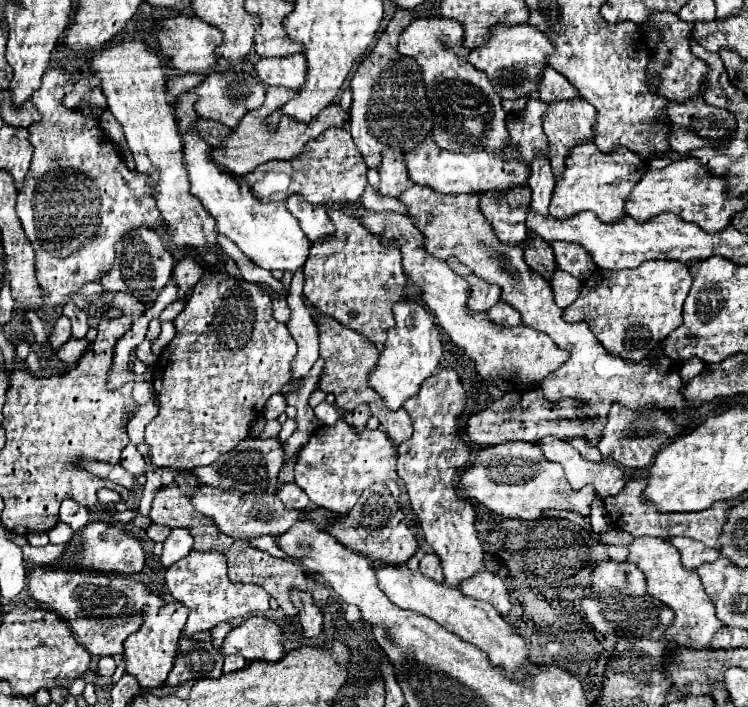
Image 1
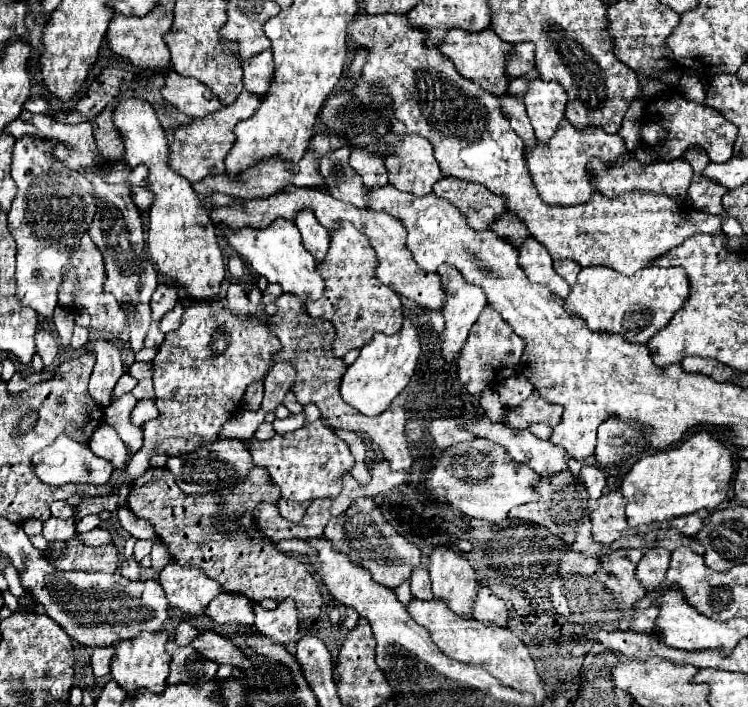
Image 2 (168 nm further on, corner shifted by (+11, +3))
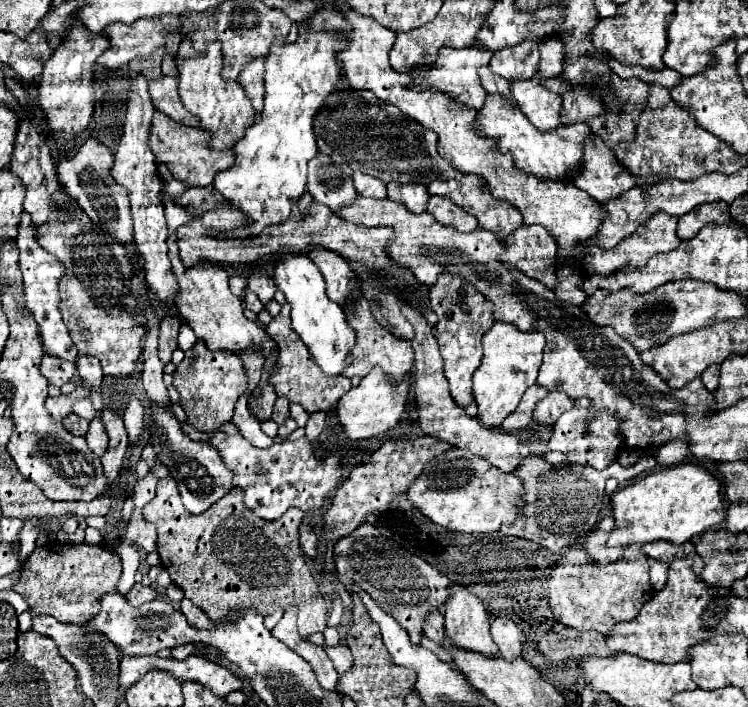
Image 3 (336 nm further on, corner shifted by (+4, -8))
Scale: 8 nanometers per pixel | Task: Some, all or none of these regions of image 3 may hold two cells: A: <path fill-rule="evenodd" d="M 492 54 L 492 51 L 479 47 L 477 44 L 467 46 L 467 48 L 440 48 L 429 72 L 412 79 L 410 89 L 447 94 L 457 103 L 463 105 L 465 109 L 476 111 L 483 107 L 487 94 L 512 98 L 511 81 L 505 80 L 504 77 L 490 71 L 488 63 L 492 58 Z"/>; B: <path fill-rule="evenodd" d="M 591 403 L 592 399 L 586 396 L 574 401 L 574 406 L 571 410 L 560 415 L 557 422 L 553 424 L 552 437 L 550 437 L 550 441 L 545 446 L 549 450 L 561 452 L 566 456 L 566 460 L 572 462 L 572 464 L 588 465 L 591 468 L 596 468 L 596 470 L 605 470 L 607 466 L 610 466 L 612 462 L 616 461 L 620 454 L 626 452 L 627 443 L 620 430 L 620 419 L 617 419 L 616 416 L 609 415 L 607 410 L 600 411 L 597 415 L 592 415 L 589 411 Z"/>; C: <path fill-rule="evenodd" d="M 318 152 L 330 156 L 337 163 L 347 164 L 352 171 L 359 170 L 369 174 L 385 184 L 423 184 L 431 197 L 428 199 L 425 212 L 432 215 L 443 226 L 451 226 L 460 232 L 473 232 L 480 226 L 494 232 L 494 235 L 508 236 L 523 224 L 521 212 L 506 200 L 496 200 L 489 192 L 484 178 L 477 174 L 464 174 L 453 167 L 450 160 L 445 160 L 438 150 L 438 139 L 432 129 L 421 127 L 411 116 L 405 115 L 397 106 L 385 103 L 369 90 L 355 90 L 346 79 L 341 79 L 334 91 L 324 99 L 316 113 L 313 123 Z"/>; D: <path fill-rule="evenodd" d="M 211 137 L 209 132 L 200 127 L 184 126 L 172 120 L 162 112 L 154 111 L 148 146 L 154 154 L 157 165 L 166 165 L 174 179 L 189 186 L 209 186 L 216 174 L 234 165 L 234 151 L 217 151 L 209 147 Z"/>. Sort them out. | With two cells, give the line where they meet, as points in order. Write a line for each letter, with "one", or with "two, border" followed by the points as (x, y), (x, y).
A: two, border (487, 66), (482, 65), (478, 69), (479, 80), (487, 93)
B: one
C: two, border (431, 195), (437, 194), (448, 197), (470, 213), (479, 225)
D: one

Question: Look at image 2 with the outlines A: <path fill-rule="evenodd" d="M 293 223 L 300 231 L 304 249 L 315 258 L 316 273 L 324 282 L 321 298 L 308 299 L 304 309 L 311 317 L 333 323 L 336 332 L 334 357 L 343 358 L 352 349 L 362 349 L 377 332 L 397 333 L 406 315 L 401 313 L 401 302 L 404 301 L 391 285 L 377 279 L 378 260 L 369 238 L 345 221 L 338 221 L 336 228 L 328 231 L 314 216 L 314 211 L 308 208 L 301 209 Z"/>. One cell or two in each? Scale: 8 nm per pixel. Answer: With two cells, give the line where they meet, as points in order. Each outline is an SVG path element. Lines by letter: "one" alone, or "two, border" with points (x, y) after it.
A: two, border (330, 231), (328, 248), (324, 259), (316, 261)

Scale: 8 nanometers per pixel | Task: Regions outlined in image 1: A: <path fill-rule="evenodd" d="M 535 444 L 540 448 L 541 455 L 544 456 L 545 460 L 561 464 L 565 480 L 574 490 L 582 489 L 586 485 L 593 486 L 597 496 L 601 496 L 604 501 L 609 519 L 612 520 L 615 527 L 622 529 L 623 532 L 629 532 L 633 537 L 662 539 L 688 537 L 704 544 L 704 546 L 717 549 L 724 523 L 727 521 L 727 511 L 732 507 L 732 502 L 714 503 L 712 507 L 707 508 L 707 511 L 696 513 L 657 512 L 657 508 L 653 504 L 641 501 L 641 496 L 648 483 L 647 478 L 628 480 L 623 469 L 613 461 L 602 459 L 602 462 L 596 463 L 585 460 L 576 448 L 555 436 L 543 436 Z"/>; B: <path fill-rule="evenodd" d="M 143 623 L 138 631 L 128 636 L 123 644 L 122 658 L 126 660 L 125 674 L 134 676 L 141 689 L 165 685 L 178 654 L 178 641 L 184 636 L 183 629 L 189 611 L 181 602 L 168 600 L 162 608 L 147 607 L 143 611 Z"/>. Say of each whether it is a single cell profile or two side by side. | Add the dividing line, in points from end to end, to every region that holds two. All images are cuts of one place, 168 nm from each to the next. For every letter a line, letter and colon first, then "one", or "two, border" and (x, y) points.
A: two, border (628, 480), (618, 491), (603, 499)
B: one

